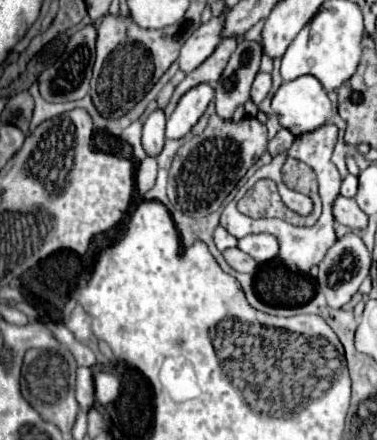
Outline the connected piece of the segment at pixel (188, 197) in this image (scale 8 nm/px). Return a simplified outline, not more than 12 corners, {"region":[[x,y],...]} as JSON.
{"region":[[212,114],[184,142],[170,202],[194,218],[216,212],[262,156],[268,130]]}

